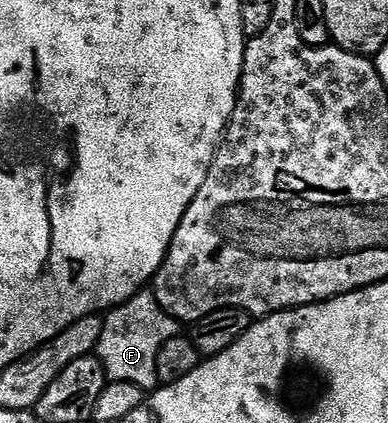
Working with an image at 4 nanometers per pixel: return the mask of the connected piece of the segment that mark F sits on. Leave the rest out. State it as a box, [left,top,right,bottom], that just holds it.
[95,290,180,392]

